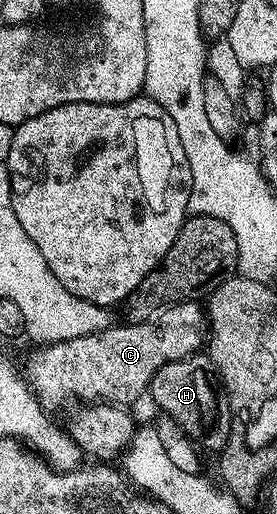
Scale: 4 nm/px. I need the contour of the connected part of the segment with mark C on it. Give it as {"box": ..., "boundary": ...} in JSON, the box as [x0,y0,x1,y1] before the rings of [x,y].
{"box":[23,301,207,412],"boundary":[[[196,301],[192,302],[177,302],[173,306],[166,306],[164,310],[159,314],[153,315],[153,317],[147,319],[145,322],[134,322],[132,324],[114,324],[103,332],[95,332],[91,336],[79,336],[75,340],[70,342],[54,342],[50,344],[42,345],[34,352],[33,358],[29,358],[25,362],[25,368],[23,366],[23,377],[25,382],[29,384],[34,396],[38,400],[38,404],[42,406],[45,411],[54,412],[60,408],[64,402],[69,402],[72,398],[82,398],[82,403],[85,404],[129,404],[127,402],[133,402],[140,394],[144,395],[149,389],[149,382],[155,376],[155,372],[159,372],[159,368],[163,368],[165,364],[171,364],[177,360],[183,360],[184,358],[194,357],[198,353],[197,349],[204,347],[207,342],[207,314],[204,309],[201,310]]]}

